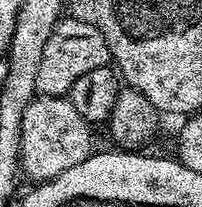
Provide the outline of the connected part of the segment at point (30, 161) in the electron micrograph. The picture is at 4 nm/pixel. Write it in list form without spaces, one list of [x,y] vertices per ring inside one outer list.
[[[37,96],[22,112],[22,136],[20,137],[20,169],[33,183],[49,182],[54,176],[66,172],[66,168],[74,168],[74,164],[82,164],[94,152],[92,146],[93,127],[82,116],[78,116],[78,108],[67,97],[45,98]]]

